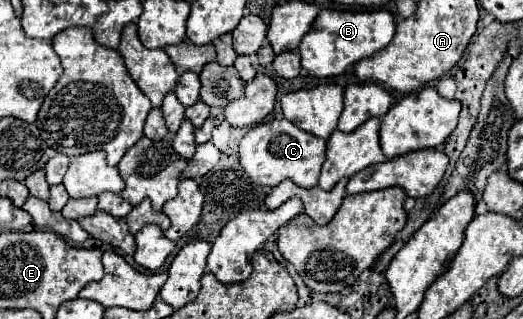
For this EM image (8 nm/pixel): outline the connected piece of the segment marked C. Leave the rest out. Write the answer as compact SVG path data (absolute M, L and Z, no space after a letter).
M271 119L251 127L239 141L239 163L249 179L257 185L275 187L283 179L291 179L301 187L317 185L321 165L325 161L325 139L309 135L287 119Z

